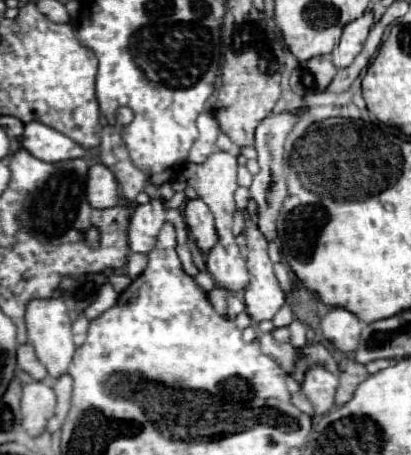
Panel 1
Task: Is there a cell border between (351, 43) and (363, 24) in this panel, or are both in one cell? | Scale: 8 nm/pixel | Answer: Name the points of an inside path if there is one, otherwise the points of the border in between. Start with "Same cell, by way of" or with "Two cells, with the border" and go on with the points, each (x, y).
Same cell, by way of (358, 34)

